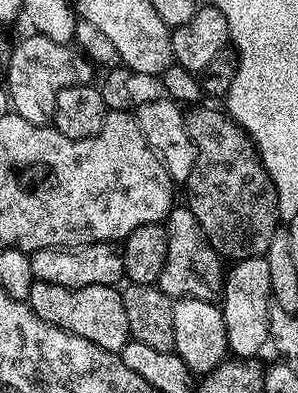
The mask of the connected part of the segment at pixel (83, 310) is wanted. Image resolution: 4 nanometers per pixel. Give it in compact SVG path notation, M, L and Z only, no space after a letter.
M37 280L30 286L28 305L48 324L53 324L63 332L77 335L102 350L119 353L128 345L128 323L126 306L121 289L116 286L86 286L85 288L67 288Z

